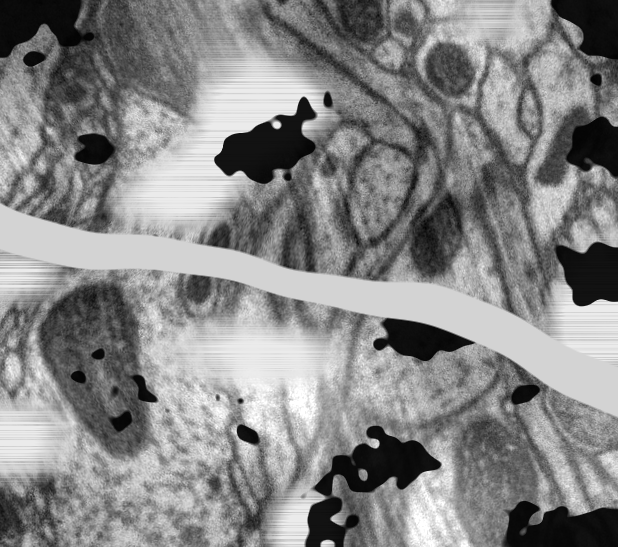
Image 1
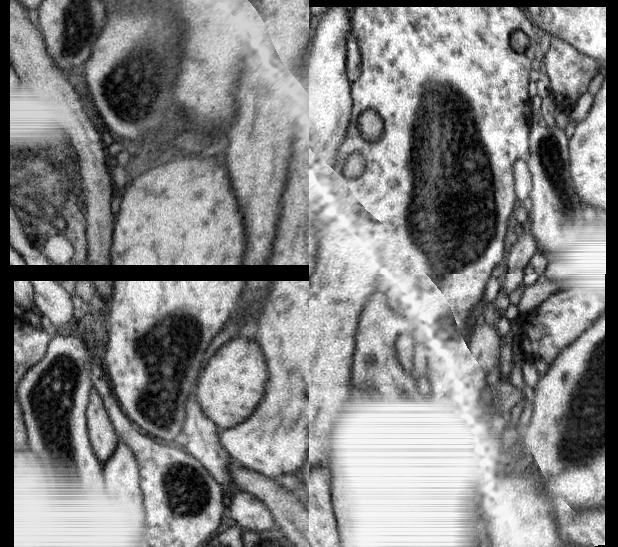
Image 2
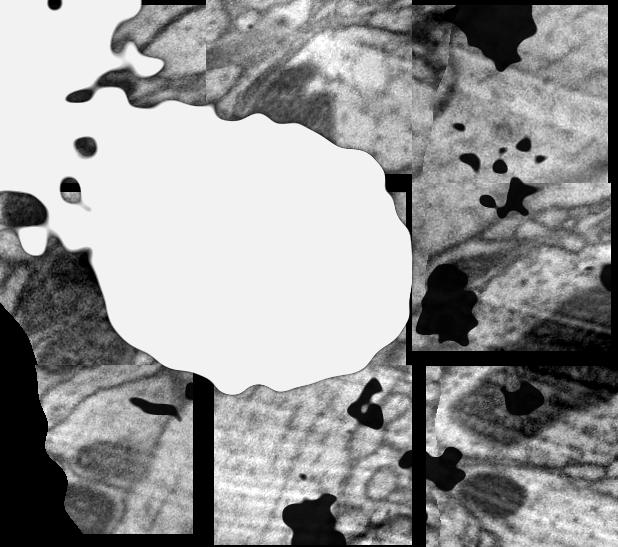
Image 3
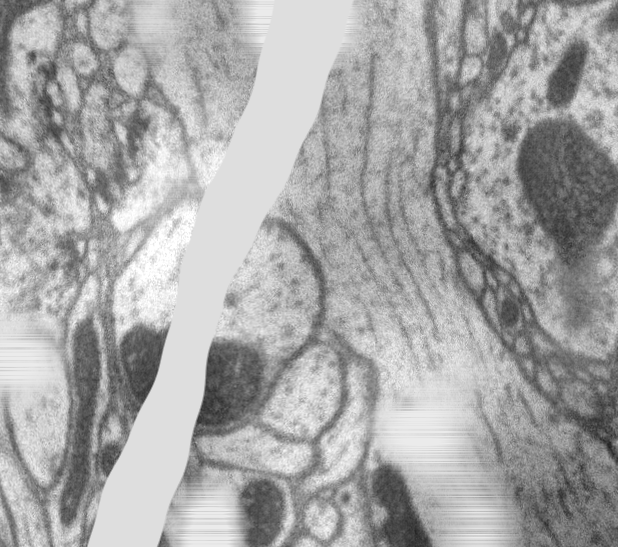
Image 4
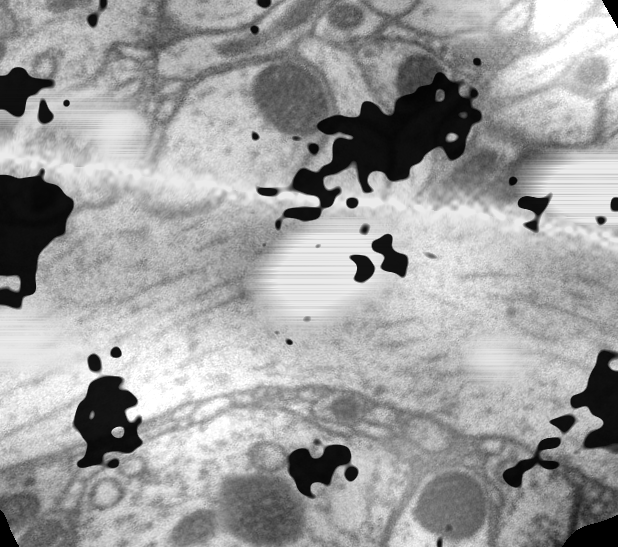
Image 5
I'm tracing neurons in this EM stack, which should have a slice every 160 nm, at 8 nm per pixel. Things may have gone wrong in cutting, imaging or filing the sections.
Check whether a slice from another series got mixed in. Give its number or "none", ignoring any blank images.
none

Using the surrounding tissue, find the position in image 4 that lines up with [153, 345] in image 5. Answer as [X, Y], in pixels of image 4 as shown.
[381, 182]

